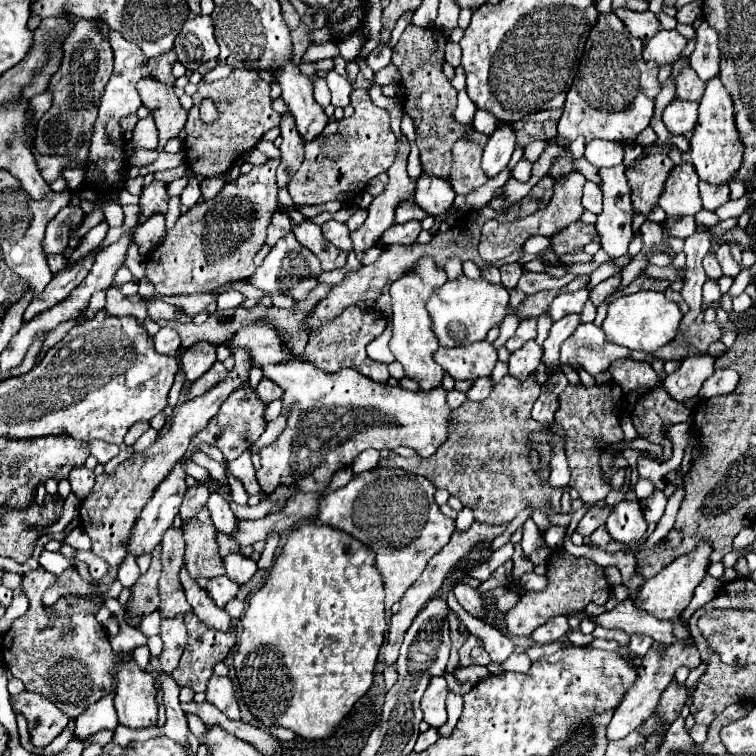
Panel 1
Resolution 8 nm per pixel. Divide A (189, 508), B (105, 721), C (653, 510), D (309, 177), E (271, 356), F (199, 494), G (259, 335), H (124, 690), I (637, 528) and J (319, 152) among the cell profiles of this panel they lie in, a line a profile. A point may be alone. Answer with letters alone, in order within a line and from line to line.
A F
B
C
D J
E G
H
I

